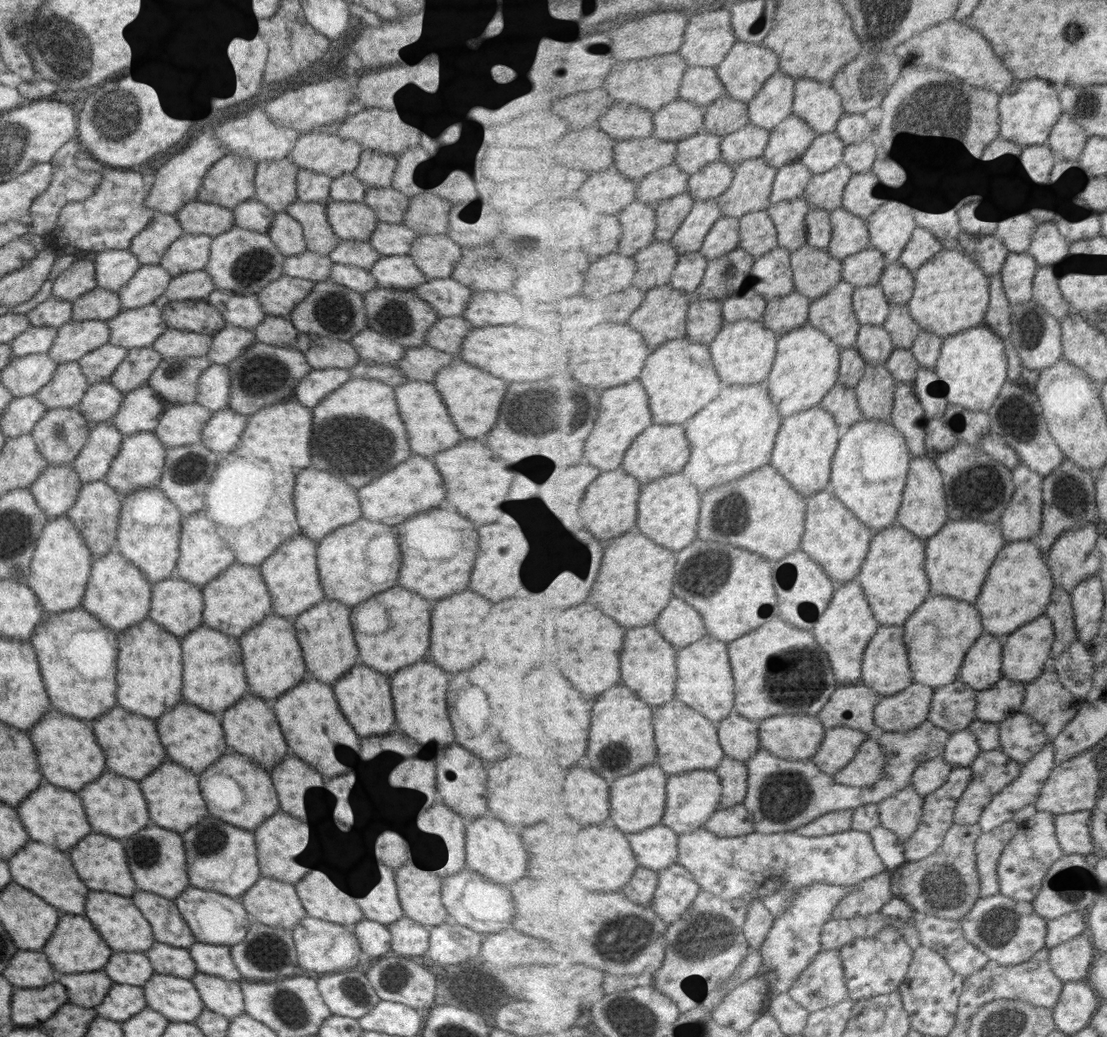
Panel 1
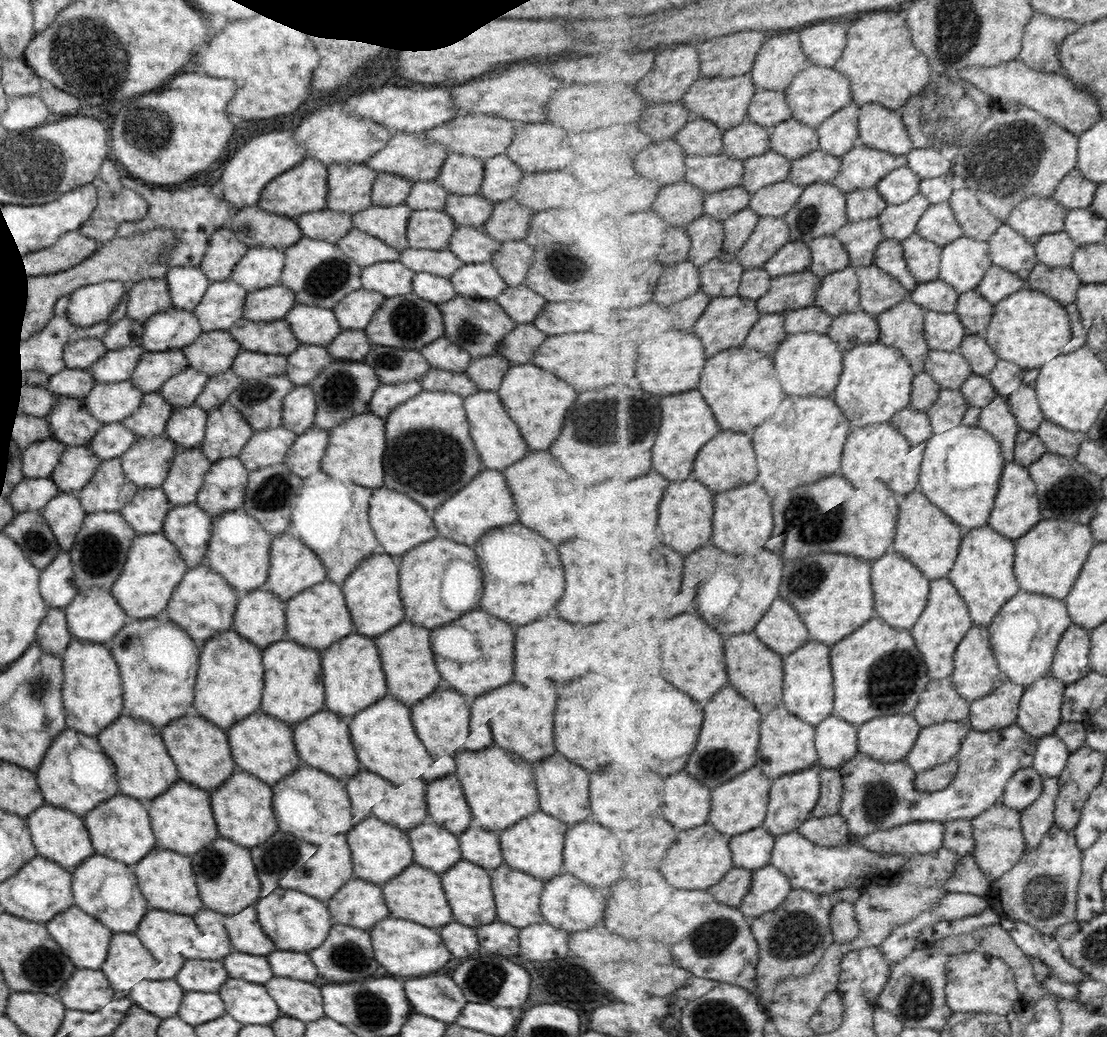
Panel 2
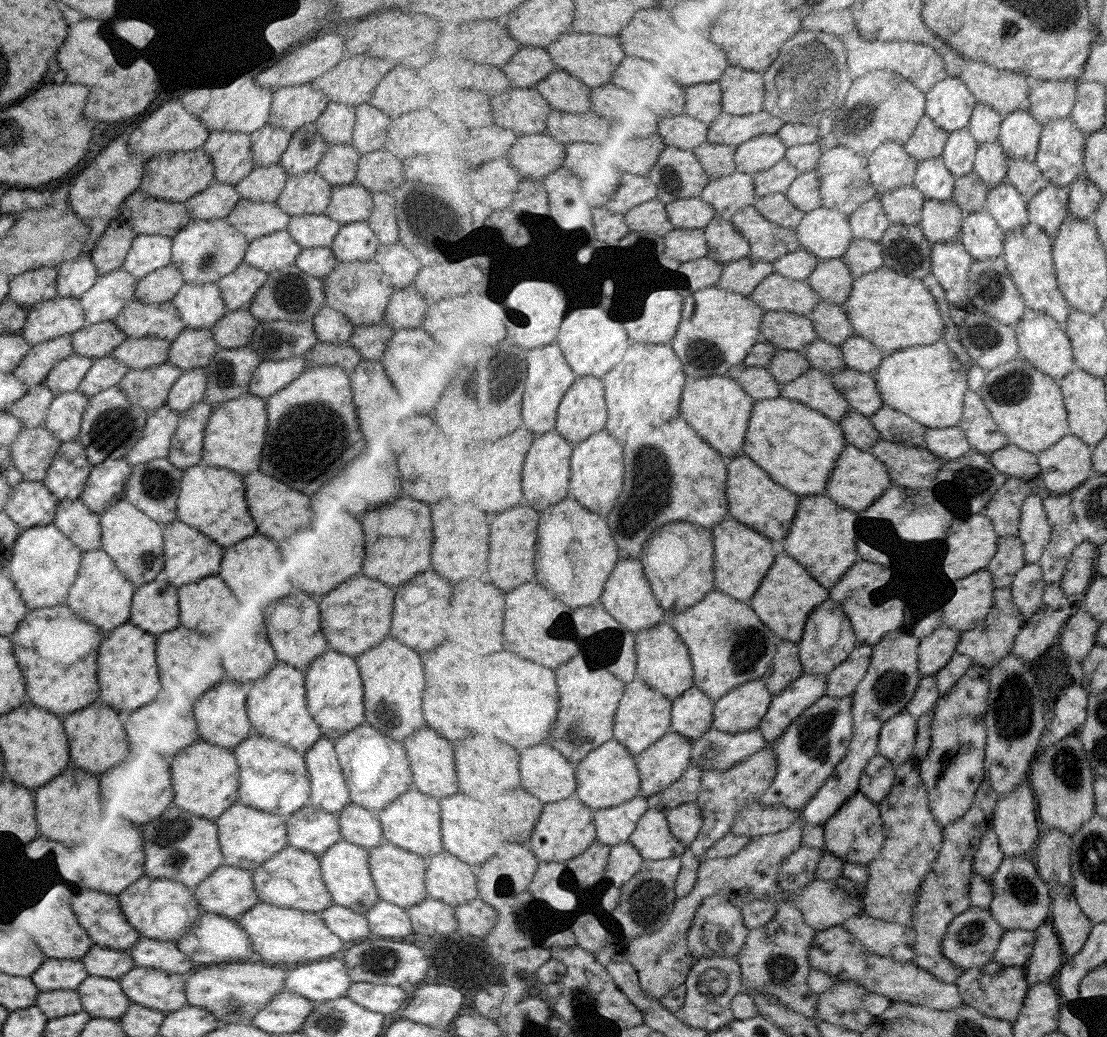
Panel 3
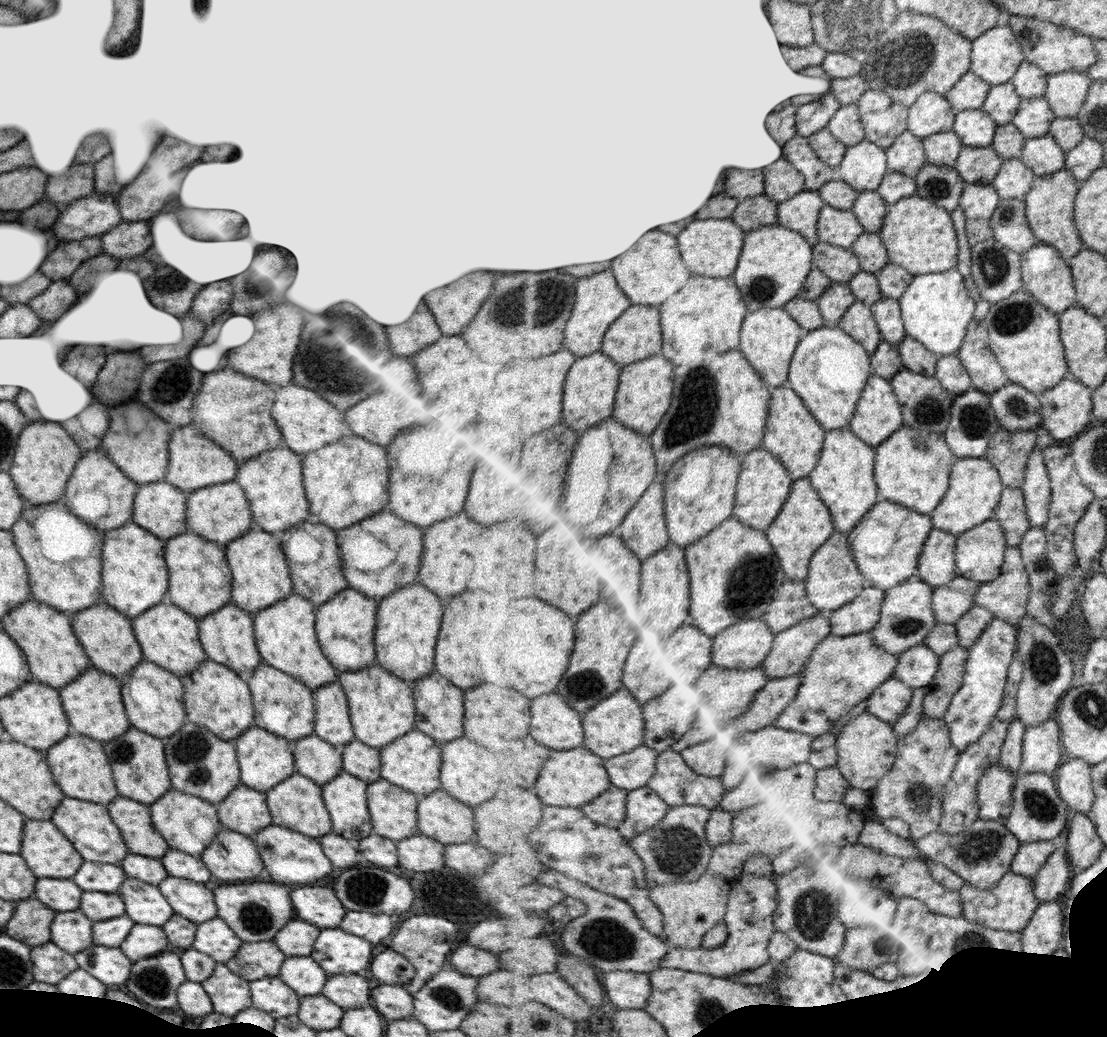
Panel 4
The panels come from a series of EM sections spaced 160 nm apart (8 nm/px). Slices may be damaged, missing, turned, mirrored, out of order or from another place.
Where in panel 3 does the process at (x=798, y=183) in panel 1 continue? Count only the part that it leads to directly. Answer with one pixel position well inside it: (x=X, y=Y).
(x=720, y=161)

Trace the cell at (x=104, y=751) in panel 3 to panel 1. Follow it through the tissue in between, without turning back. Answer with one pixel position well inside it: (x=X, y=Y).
(x=132, y=747)

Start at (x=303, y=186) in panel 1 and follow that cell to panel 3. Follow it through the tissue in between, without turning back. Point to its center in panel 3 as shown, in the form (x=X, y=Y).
(x=267, y=145)

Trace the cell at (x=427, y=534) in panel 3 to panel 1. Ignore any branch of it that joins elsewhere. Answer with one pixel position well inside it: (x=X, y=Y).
(x=436, y=560)

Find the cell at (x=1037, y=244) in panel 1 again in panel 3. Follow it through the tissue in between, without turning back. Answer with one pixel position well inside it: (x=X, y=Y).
(x=984, y=237)

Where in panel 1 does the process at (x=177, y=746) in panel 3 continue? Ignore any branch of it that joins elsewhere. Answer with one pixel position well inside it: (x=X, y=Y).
(x=191, y=739)

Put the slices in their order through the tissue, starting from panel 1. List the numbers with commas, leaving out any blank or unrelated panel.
1, 2, 4, 3

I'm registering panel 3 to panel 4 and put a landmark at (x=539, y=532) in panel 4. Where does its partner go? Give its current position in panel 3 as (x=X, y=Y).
(x=498, y=597)

